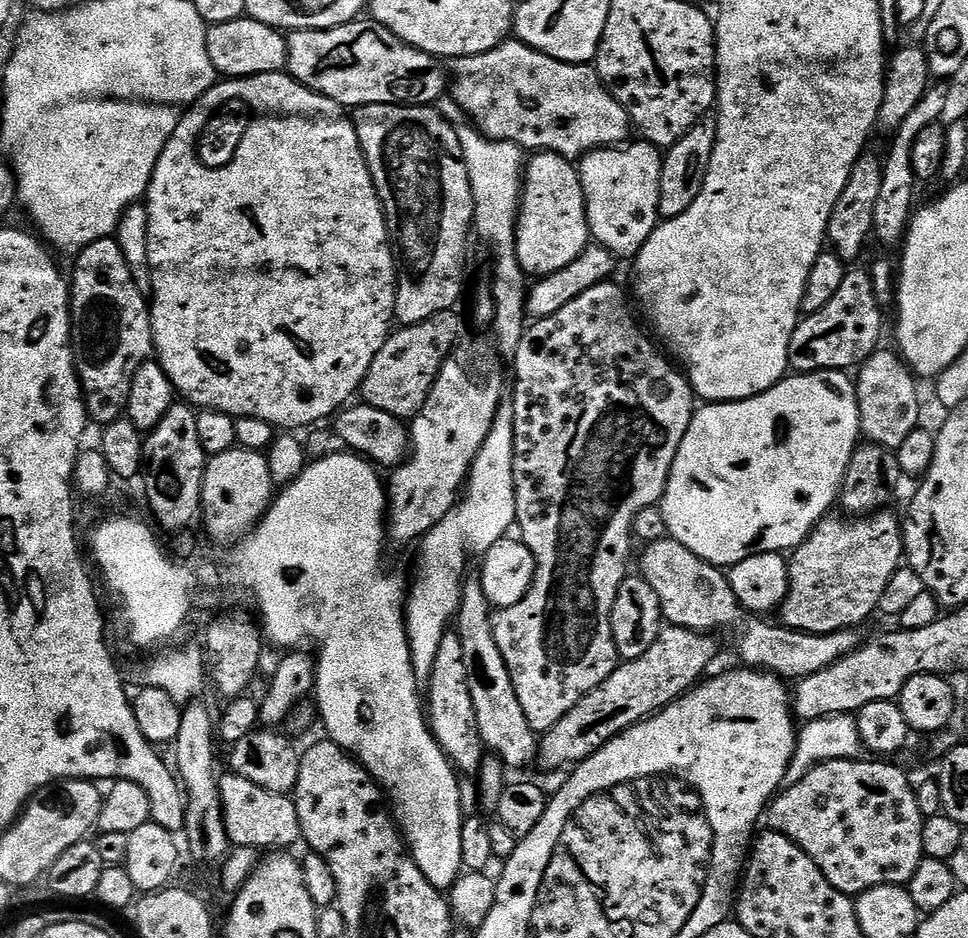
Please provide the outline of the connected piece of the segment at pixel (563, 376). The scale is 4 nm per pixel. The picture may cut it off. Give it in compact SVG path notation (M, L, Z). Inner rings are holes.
M605 282L598 286L590 286L590 290L586 290L586 294L574 298L574 302L566 302L566 306L562 306L562 310L558 310L558 314L547 316L544 320L536 320L533 325L533 328L532 325L525 327L522 342L518 342L518 350L516 351L516 359L514 361L514 367L516 367L516 396L514 395L512 405L514 406L514 486L516 487L515 527L518 529L519 539L524 541L524 545L528 547L530 554L534 554L534 558L536 559L536 577L532 583L532 589L526 594L526 598L522 598L522 602L518 602L518 606L510 606L495 613L492 621L492 629L494 630L494 638L498 642L498 650L502 650L502 658L506 658L506 666L510 670L510 678L514 682L514 690L518 694L518 702L522 702L522 710L526 710L526 718L533 730L538 734L543 734L549 732L567 712L574 710L577 702L586 694L590 694L590 690L594 690L602 682L606 682L606 678L610 678L610 674L616 669L618 657L616 647L614 646L614 638L612 637L610 618L612 617L614 598L618 594L618 586L622 586L625 576L629 575L630 572L628 559L632 556L632 544L634 545L634 537L632 535L634 518L638 518L638 514L642 514L642 510L657 507L661 498L664 497L666 482L670 478L670 470L674 466L674 458L678 454L678 446L682 446L682 438L686 438L686 430L692 421L692 413L694 411L692 400L694 401L694 393L692 385L689 384L688 378L684 375L683 371L659 347L656 349L644 337L642 329L636 328L636 320L632 317L632 312L628 309L627 302L624 301L624 292L616 285L616 282Z

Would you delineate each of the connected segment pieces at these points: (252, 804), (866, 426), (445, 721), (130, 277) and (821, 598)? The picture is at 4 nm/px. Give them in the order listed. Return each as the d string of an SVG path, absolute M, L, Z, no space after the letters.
M235 774L220 776L220 801L224 807L224 825L229 841L237 848L257 850L288 850L291 844L300 844L300 823L296 801L291 795L274 794L254 786L250 778Z
M878 350L869 360L859 365L854 383L858 410L860 411L860 431L865 441L881 444L895 450L906 442L915 428L921 427L920 392L916 389L917 377L895 351Z
M455 634L444 636L442 646L438 646L438 658L434 658L432 678L426 686L426 719L432 729L432 737L440 743L440 748L448 755L453 765L461 773L464 771L464 774L479 773L480 765L486 759L486 749L482 738L476 732L474 702L470 702L470 682L466 674L466 662L464 662L462 655L462 642L460 637Z
M107 236L90 246L86 246L76 257L76 269L70 272L70 287L72 290L72 351L76 354L76 372L80 376L80 388L84 391L84 405L88 408L89 417L103 426L121 419L125 415L130 398L130 382L134 382L134 374L138 374L138 366L142 366L153 355L152 343L152 313L145 293L138 290L134 282L134 274L130 274L130 266L126 266L126 254L118 246L113 237Z
M881 510L873 512L871 516L858 516L855 518L845 518L843 515L829 515L827 518L817 524L815 530L800 543L791 553L788 560L788 593L783 604L778 609L779 619L784 627L793 628L799 632L809 632L810 634L830 634L843 628L856 628L867 618L873 611L879 609L882 602L882 590L886 590L886 585L890 583L890 578L894 578L896 571L902 567L902 561L905 559L904 554L904 529L902 527L901 517L896 517L892 510Z

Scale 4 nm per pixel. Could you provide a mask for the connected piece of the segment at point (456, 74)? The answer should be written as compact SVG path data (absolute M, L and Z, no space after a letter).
M515 38L505 40L486 54L455 57L451 64L452 99L458 102L458 106L462 106L476 129L492 140L516 144L532 154L556 152L570 161L585 156L595 148L615 148L625 143L624 135L630 124L626 110L610 95L592 64L567 64L558 58L550 58Z

